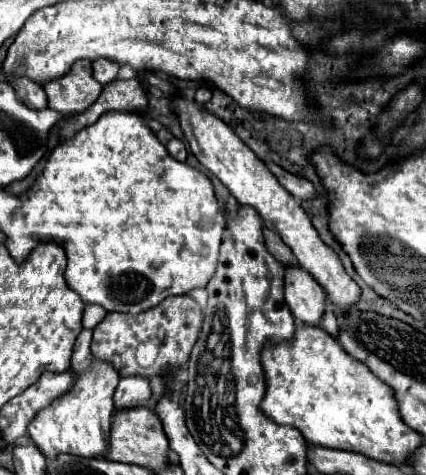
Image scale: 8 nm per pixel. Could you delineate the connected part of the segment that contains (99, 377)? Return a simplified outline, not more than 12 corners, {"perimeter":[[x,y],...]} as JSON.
{"perimeter":[[75,340],[75,384],[31,420],[47,458],[107,452],[119,374]]}

